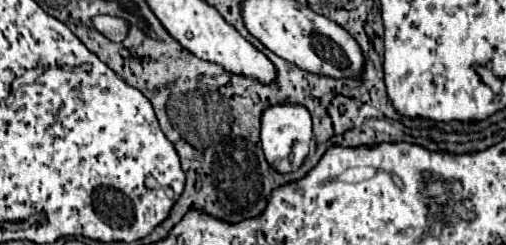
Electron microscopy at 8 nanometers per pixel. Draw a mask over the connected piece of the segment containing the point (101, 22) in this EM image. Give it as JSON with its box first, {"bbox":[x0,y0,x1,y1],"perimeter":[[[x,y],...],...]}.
{"bbox":[92,16,128,42],"perimeter":[[[94,16],[92,18],[94,28],[106,36],[112,42],[122,42],[122,38],[126,38],[126,30],[128,24],[122,18],[114,18],[114,16]]]}

